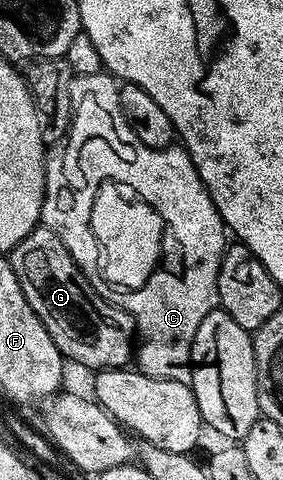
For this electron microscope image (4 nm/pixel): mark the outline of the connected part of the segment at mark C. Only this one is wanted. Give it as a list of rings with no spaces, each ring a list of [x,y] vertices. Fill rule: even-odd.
[[[98,71],[92,75],[77,75],[71,81],[71,98],[83,104],[78,104],[77,109],[71,113],[71,127],[68,129],[65,142],[56,146],[55,151],[46,156],[45,174],[47,185],[43,192],[42,226],[48,227],[69,249],[73,261],[83,271],[83,275],[90,280],[95,276],[95,255],[91,252],[91,242],[96,239],[103,250],[103,275],[109,282],[115,283],[119,275],[115,272],[115,250],[119,247],[119,235],[123,238],[123,251],[131,255],[131,287],[128,295],[117,299],[118,306],[124,308],[131,318],[135,320],[136,332],[141,333],[141,344],[137,349],[137,367],[145,375],[152,375],[158,379],[172,379],[187,383],[191,378],[191,346],[193,337],[197,337],[197,329],[209,313],[216,310],[219,302],[217,293],[217,277],[219,276],[219,259],[225,250],[223,235],[225,228],[223,219],[217,213],[189,153],[181,145],[163,147],[160,151],[149,149],[137,141],[133,129],[125,125],[125,117],[121,117],[121,105],[119,104],[119,87],[114,75]],[[106,179],[112,179],[115,183],[126,183],[128,188],[136,196],[140,195],[145,183],[139,185],[138,179],[147,179],[147,195],[143,199],[155,201],[171,201],[171,237],[175,237],[175,253],[173,261],[169,263],[168,270],[171,277],[161,277],[161,281],[155,281],[153,277],[157,263],[157,219],[154,214],[138,215],[135,207],[129,200],[123,199],[118,203],[115,200],[115,187],[111,183],[103,183]],[[120,207],[123,212],[119,219],[111,215]]]

